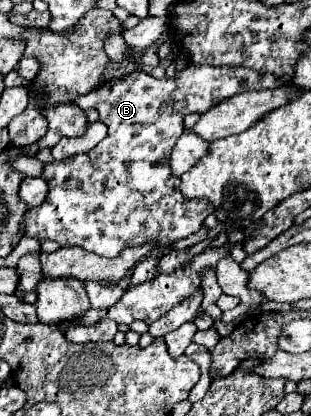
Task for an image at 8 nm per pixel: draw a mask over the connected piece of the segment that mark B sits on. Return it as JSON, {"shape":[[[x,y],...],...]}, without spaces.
{"shape":[[[188,64],[184,70],[176,72],[172,78],[166,78],[166,76],[164,76],[164,78],[154,78],[154,76],[144,74],[144,72],[140,72],[140,70],[134,70],[132,74],[124,76],[124,78],[120,78],[120,80],[108,80],[108,82],[102,84],[98,90],[94,90],[94,92],[82,96],[82,98],[76,98],[76,104],[78,104],[80,108],[96,108],[96,110],[98,110],[100,120],[108,126],[108,136],[106,136],[98,146],[94,146],[90,152],[78,154],[76,158],[64,158],[64,160],[52,162],[52,164],[48,164],[48,166],[44,168],[44,174],[42,174],[42,176],[46,178],[46,182],[48,182],[48,186],[50,186],[50,192],[48,192],[48,198],[46,198],[40,206],[30,208],[28,214],[24,216],[24,226],[22,226],[24,234],[26,234],[26,236],[34,236],[34,238],[38,238],[38,240],[46,240],[46,238],[48,238],[48,240],[56,240],[60,246],[80,246],[80,248],[84,248],[84,250],[96,252],[96,254],[106,256],[106,258],[114,258],[116,254],[120,254],[122,248],[126,248],[126,246],[140,246],[140,244],[148,242],[148,240],[154,240],[158,246],[168,246],[168,244],[172,244],[174,240],[186,238],[188,234],[196,232],[196,230],[202,226],[202,220],[210,214],[210,202],[208,202],[206,198],[202,198],[202,200],[186,200],[186,198],[182,196],[182,192],[180,192],[180,178],[172,176],[172,172],[170,172],[170,166],[168,166],[168,162],[170,162],[170,152],[172,152],[176,140],[178,140],[178,138],[182,136],[182,132],[184,132],[182,118],[184,118],[186,114],[190,114],[190,112],[202,114],[204,110],[210,110],[212,106],[220,104],[222,100],[226,100],[226,98],[230,98],[230,96],[234,96],[234,94],[238,94],[238,92],[244,92],[244,90],[266,90],[266,88],[280,88],[280,86],[286,86],[286,84],[290,84],[290,80],[278,78],[278,76],[274,76],[274,74],[258,74],[256,70],[242,68],[242,66],[218,66],[218,68],[216,68],[216,66],[194,66],[194,64]]]}

